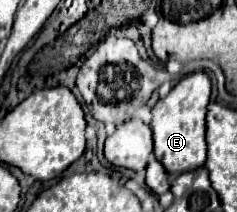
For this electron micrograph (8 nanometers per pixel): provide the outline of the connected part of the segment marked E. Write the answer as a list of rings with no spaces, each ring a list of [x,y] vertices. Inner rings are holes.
[[[194,72],[186,78],[182,78],[166,98],[158,100],[152,114],[152,132],[154,132],[154,154],[156,158],[166,166],[170,174],[182,174],[184,170],[194,170],[196,166],[202,166],[206,162],[206,112],[208,112],[208,102],[210,102],[210,78],[206,72]]]

